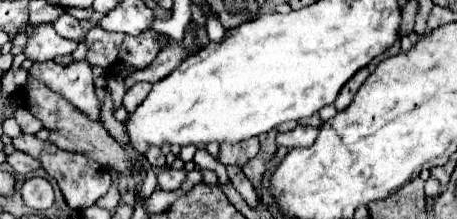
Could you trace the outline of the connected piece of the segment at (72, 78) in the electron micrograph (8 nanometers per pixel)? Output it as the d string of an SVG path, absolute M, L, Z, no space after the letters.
M55 61L33 63L33 67L29 69L29 79L45 83L51 91L65 97L87 117L99 119L101 101L95 95L93 75L87 61L73 61L67 67L57 65Z

